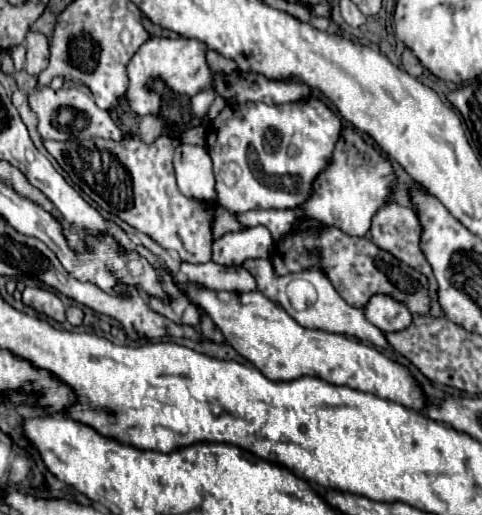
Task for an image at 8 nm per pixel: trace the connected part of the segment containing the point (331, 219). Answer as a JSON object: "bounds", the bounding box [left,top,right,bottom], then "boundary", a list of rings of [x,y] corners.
{"bounds":[235,130,393,240],"boundary":[[[343,130],[333,152],[333,164],[315,180],[313,196],[297,210],[249,210],[235,214],[235,220],[245,226],[267,226],[275,240],[289,234],[297,218],[311,218],[325,226],[341,228],[349,236],[365,236],[371,218],[389,196],[389,182],[393,180],[391,160],[385,160],[375,148],[367,146],[355,130]]]}

